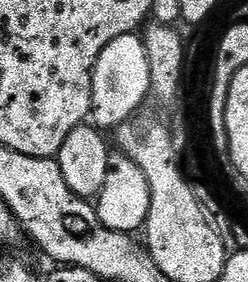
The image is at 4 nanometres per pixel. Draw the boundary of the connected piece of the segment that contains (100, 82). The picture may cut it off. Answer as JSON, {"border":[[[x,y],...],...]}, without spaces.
{"border":[[[127,32],[118,35],[103,47],[91,76],[91,114],[93,127],[110,132],[127,123],[140,109],[150,88],[149,59],[145,44],[139,33]]]}

